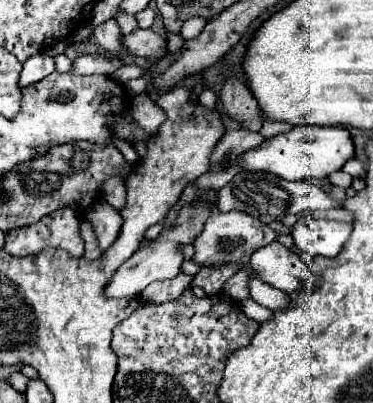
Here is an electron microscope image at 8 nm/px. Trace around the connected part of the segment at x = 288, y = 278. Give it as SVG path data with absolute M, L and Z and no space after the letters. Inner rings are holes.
M270 242L268 246L258 248L252 254L250 264L262 280L284 292L302 290L304 286L312 284L308 266L298 258L296 252L280 242Z

